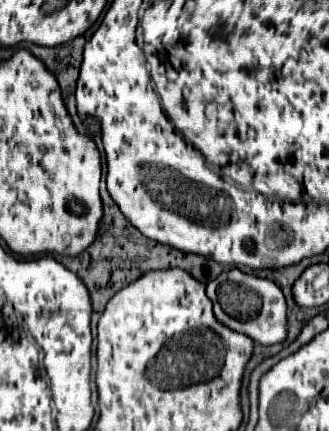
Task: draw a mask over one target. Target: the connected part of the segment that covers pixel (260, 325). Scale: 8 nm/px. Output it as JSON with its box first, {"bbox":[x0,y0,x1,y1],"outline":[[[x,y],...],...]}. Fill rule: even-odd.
{"bbox":[207,269,287,345],"outline":[[[231,269],[207,283],[207,297],[213,301],[213,313],[221,325],[251,337],[257,345],[275,345],[287,337],[287,305],[273,281]]]}

